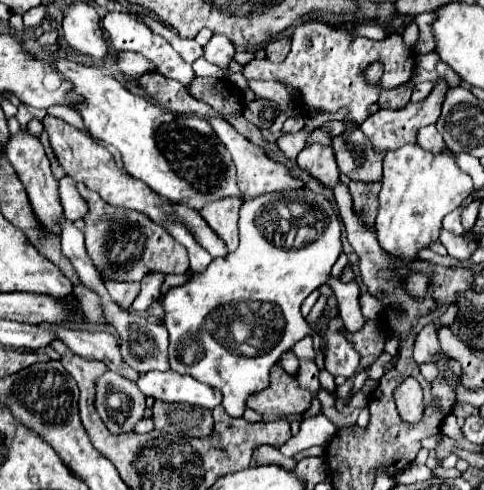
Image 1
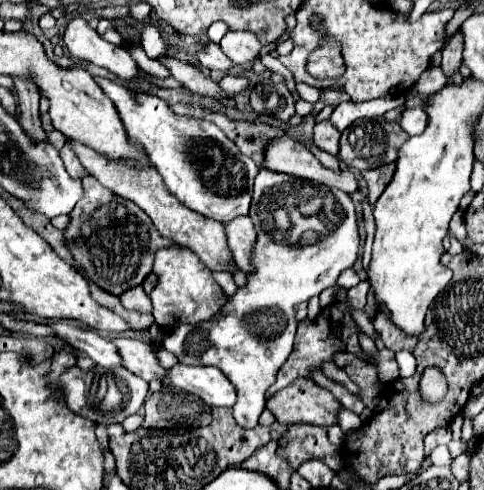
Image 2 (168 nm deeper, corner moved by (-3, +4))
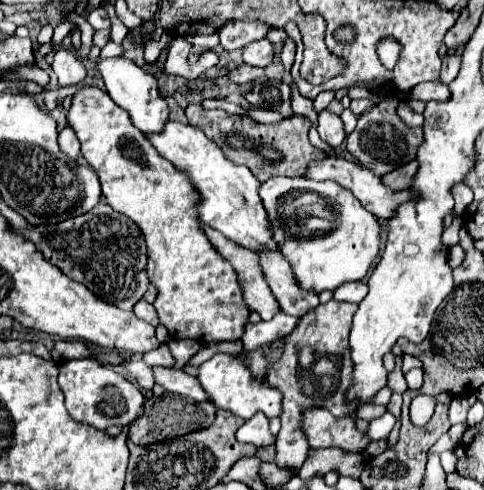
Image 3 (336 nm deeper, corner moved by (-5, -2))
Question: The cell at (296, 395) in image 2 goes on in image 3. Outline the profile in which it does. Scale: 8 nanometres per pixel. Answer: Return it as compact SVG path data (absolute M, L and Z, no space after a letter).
M304 407L302 427L310 447L338 447L360 453L370 443L356 429L354 417L334 417L326 407Z

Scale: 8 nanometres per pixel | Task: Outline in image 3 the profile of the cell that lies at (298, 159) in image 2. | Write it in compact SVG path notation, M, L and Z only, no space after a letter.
M324 157L324 159L318 159L314 163L308 163L306 171L304 171L304 177L314 179L314 181L324 181L324 179L336 181L344 189L352 191L354 197L362 203L362 207L366 207L372 215L378 215L380 219L388 219L388 215L392 215L392 211L394 211L394 207L398 207L398 203L404 203L406 199L410 199L408 191L390 191L388 187L382 185L380 177L376 177L370 169L360 167L358 163L346 161L346 159L340 159L340 157Z

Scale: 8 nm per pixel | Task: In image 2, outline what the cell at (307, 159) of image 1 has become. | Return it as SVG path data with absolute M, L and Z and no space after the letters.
M326 119L316 123L314 127L314 143L328 151L330 155L338 155L338 141L340 141L340 131Z

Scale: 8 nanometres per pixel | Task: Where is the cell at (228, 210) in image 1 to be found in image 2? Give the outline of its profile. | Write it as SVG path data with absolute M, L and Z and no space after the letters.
M236 217L230 223L224 225L226 235L228 235L228 243L230 249L234 253L234 259L238 263L238 267L244 273L252 273L252 245L256 243L256 229L252 225L250 217Z

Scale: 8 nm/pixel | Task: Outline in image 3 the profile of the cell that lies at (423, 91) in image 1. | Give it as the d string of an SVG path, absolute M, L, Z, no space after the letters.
M450 53L446 59L450 59L450 63L446 63L446 65L442 65L442 69L440 69L440 83L444 83L444 85L448 85L456 75L458 75L458 69L460 69L460 57L456 55L456 53Z

